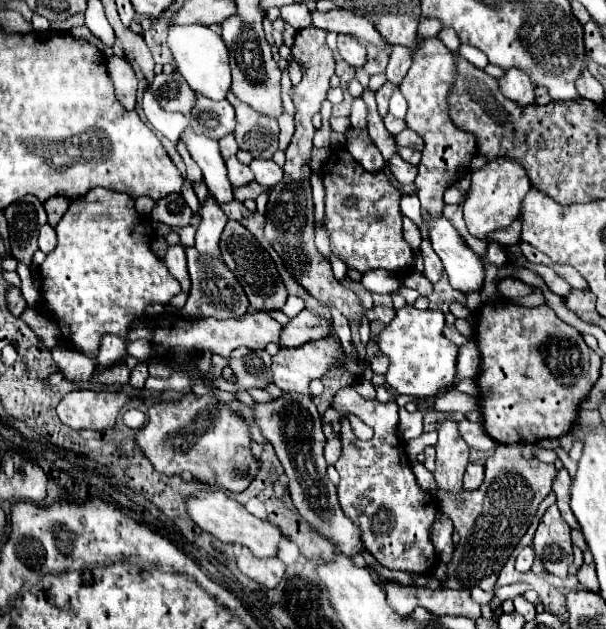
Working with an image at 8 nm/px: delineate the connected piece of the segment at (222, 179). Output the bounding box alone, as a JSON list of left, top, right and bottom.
[181,126,233,202]

